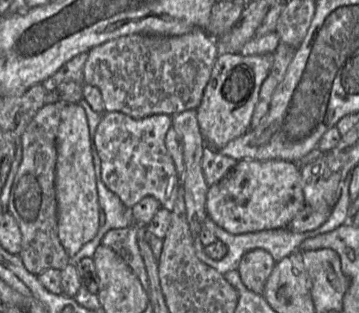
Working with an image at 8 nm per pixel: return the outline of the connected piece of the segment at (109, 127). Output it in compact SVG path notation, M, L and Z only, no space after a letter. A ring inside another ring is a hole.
M118 111L102 114L94 138L101 161L101 178L106 187L115 193L128 209L144 197L152 196L163 208L172 211L181 180L165 145L165 136L171 126L172 118L168 114L155 114L140 119Z

